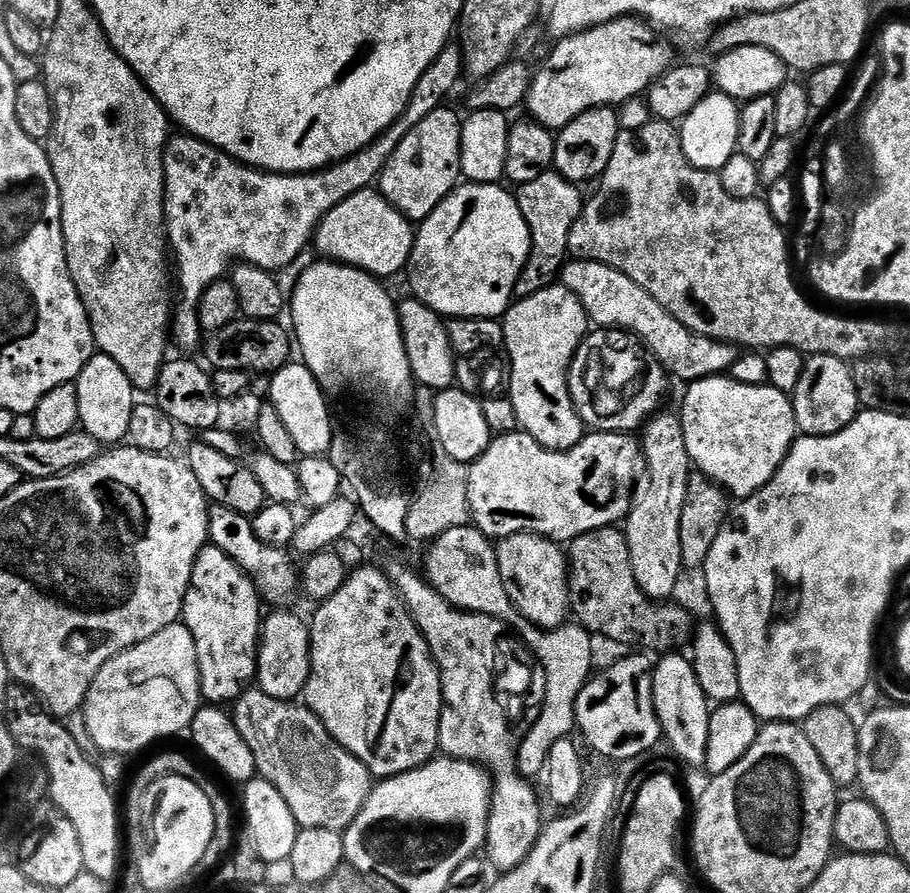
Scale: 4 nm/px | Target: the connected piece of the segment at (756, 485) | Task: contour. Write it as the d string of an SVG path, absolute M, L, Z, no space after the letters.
M728 374L691 381L687 388L688 393L684 396L684 405L678 408L678 415L686 434L686 450L695 471L720 485L729 497L737 501L753 496L774 478L781 462L792 449L792 443L798 439L789 393L768 384L743 384L733 380Z

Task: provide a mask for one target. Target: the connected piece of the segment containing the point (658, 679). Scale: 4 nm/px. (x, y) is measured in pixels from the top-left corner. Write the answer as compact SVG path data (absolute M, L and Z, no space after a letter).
M676 654L661 655L664 657L657 664L655 661L651 669L654 710L663 739L668 740L675 750L675 759L700 766L706 758L712 708L708 695L698 682L698 674L694 670L692 660L687 655L684 655L685 657L672 655Z

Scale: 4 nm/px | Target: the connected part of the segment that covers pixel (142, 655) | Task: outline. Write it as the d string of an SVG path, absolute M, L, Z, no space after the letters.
M182 622L166 626L154 638L146 638L133 648L127 648L120 656L115 656L94 678L88 696L84 700L83 713L86 726L90 726L90 738L107 752L140 752L151 746L155 740L176 736L180 731L191 729L192 719L202 707L200 694L200 667L194 638Z

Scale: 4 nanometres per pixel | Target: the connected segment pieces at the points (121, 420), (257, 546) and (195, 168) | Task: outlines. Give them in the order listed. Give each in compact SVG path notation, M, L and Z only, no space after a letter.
M93 354L74 381L78 390L79 427L98 441L101 446L116 446L127 437L130 430L130 414L138 403L137 389L132 387L126 370L114 362L114 358Z
M212 504L208 510L208 537L213 547L223 550L255 582L261 597L272 606L286 606L298 592L300 574L296 565L292 564L287 549L272 547L262 542L254 534L253 524L249 517L238 514L221 504Z
M449 46L442 50L442 54L438 54L438 58L426 70L426 74L422 74L422 78L418 78L418 86L412 92L410 102L406 106L403 114L394 121L389 128L382 133L374 143L366 146L358 154L348 157L346 160L338 160L328 165L327 168L318 172L302 172L299 176L281 176L279 172L263 172L261 168L251 168L248 164L239 164L233 156L228 156L222 150L218 150L214 146L210 146L204 140L198 139L196 136L187 134L173 135L169 139L168 145L164 148L164 219L166 221L166 239L170 245L171 255L174 257L174 268L180 271L180 292L184 297L179 297L178 303L174 308L174 340L181 344L184 348L196 348L200 344L200 336L202 337L202 329L200 326L200 303L202 302L202 294L206 294L206 290L219 280L225 279L229 275L230 269L237 262L242 264L253 264L262 270L273 274L280 274L283 268L288 268L307 248L313 243L316 235L316 228L322 222L324 215L330 210L334 210L334 206L338 206L342 202L346 202L346 198L350 198L354 194L358 194L362 190L373 187L379 181L382 170L386 166L386 162L390 162L390 158L394 154L394 150L398 150L398 146L402 142L402 138L406 138L406 134L410 130L414 130L414 126L418 126L418 122L422 122L422 118L426 118L426 114L430 114L435 108L441 107L445 103L444 100L456 88L460 76L465 75L464 71L464 54L459 47Z

